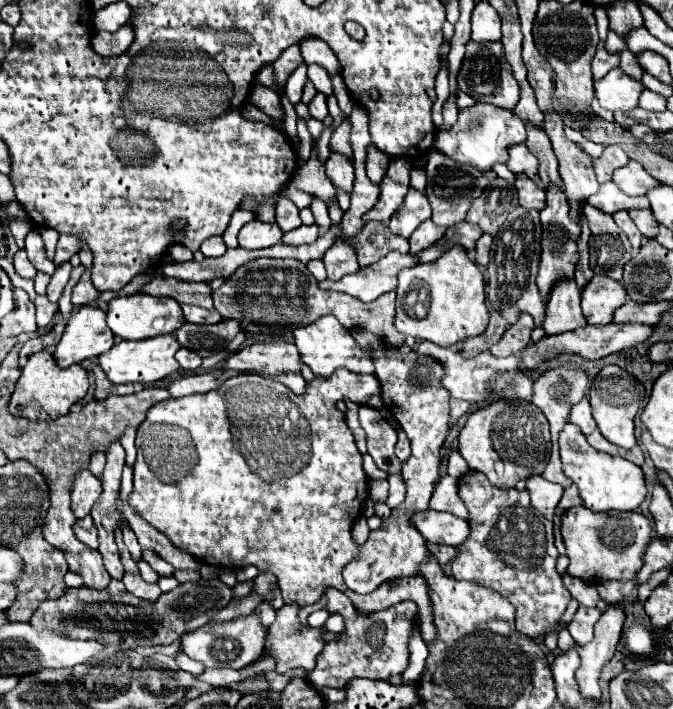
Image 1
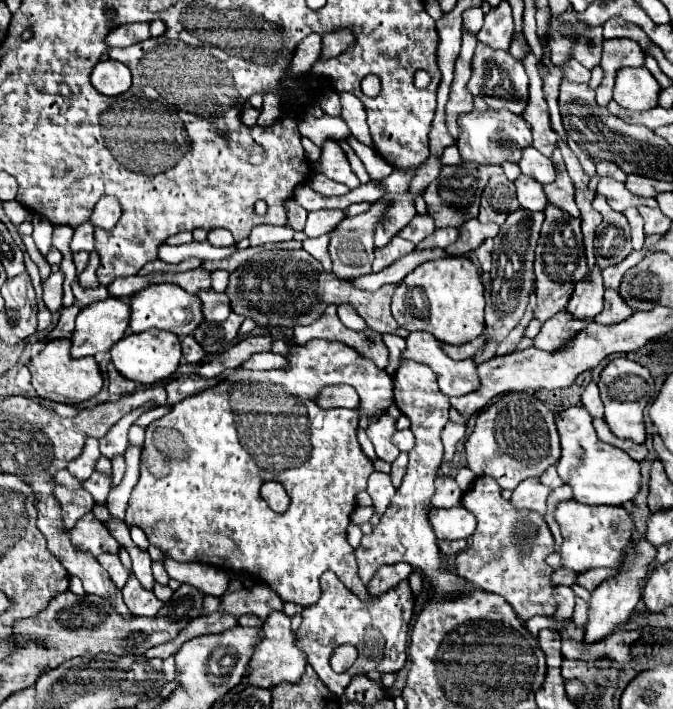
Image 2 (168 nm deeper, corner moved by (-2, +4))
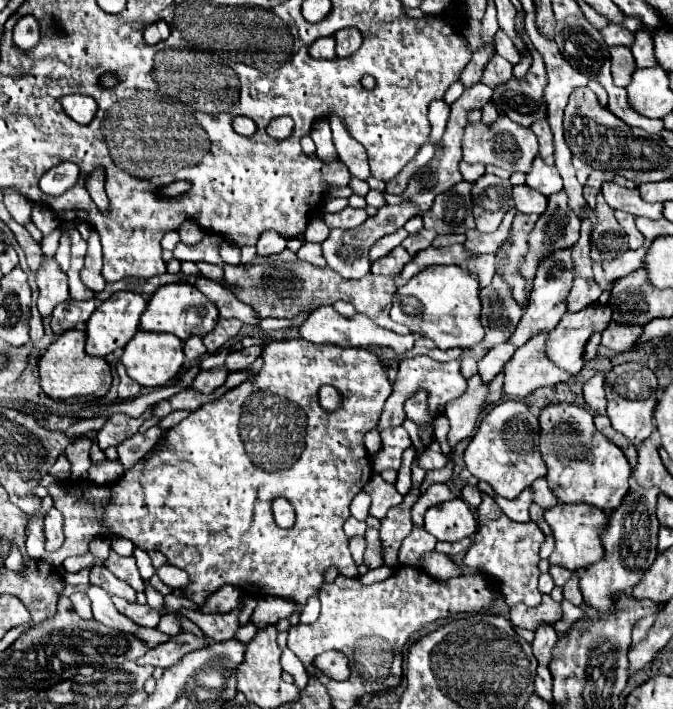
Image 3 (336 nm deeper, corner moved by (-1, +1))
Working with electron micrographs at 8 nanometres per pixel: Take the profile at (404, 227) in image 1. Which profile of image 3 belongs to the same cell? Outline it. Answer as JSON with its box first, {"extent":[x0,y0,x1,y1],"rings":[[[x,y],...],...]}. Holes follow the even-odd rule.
{"extent":[403,228,437,256],"rings":[[[423,228],[423,230],[419,230],[417,234],[407,236],[407,240],[403,242],[403,246],[405,246],[405,250],[407,250],[411,256],[415,256],[419,250],[431,246],[431,242],[433,242],[435,236],[437,236],[437,232],[433,232],[433,230],[425,230],[425,228]]]}

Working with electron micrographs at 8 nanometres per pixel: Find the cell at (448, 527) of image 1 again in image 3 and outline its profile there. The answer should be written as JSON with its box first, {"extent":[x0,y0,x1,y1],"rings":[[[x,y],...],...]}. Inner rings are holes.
{"extent":[423,498,477,542],"rings":[[[461,498],[429,508],[425,512],[423,526],[429,534],[443,542],[457,542],[477,532],[475,514]]]}

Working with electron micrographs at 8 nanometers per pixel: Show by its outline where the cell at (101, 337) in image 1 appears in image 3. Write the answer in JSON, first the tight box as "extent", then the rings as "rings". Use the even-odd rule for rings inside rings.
{"extent":[85,292,145,356],"rings":[[[115,292],[111,298],[101,302],[93,316],[87,320],[87,340],[85,340],[85,352],[89,356],[107,356],[119,348],[123,348],[139,330],[139,316],[145,310],[145,298],[137,292]]]}

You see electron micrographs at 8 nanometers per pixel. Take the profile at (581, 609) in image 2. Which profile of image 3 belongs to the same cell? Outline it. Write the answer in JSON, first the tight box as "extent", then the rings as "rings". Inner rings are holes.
{"extent":[563,576,585,606],"rings":[[[573,576],[565,586],[563,586],[563,596],[565,596],[565,600],[569,600],[571,604],[575,604],[575,606],[583,606],[585,602],[583,602],[583,596],[581,596],[581,590],[579,590],[579,580],[577,580],[577,576]]]}

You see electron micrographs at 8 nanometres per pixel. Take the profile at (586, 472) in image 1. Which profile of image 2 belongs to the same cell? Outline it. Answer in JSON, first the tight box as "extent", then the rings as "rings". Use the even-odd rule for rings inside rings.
{"extent":[556,407,640,505],"rings":[[[584,407],[562,409],[556,417],[562,455],[556,463],[558,475],[572,487],[574,499],[584,505],[622,505],[640,491],[640,463],[622,449],[600,441],[592,427],[592,417]]]}

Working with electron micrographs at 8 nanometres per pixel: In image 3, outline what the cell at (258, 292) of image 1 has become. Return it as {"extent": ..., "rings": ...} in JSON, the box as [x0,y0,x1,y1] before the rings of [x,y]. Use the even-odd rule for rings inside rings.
{"extent":[225,260,409,334],"rings":[[[297,260],[293,264],[245,264],[245,266],[225,266],[225,286],[227,290],[249,304],[257,318],[295,318],[303,312],[311,312],[319,306],[335,304],[337,300],[351,302],[357,312],[371,318],[375,324],[393,330],[397,334],[409,334],[403,324],[395,324],[389,316],[391,300],[397,292],[395,280],[385,276],[363,276],[359,280],[345,280],[337,276],[331,268],[317,268],[305,260]]]}

